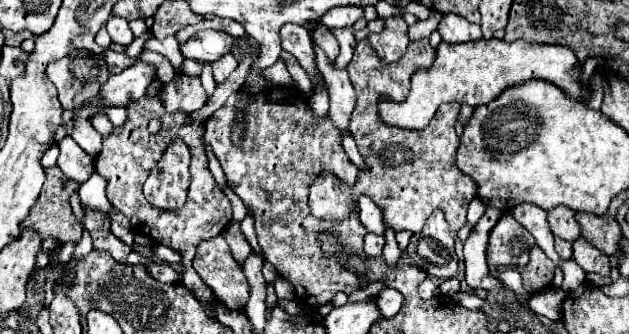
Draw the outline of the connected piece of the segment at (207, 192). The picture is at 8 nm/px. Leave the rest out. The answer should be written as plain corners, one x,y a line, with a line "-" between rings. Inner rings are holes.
145,95
145,97
137,99
137,101
129,101
127,103
127,121
121,127
115,127
103,139
103,151
95,159
95,171
107,179
107,199
111,201
111,205
117,211
121,211
123,215
129,217
133,231
143,233
147,237
153,237
161,245
173,247
173,249
181,251
181,255
185,259
189,259
189,271
183,271
179,281
185,287
193,289
195,295
201,299
201,303
205,307
211,307
207,313
213,315
215,313
215,309
213,309
213,305
215,305
213,303
213,293
209,291
209,287
205,287
205,283
197,275
197,271
191,269
191,261
195,257
197,243
221,235
227,229
227,225
233,221
233,211
231,211
229,199
219,189
219,185
215,183
215,179
213,179
213,175
209,171
209,159
207,159
207,153
205,153
203,133
205,133
203,123
189,121
189,113
175,111
175,113
167,115
165,105
161,103
159,95
153,95
153,97
-
153,117
161,117
163,119
163,129
161,129
159,135
151,135
147,131
147,123
-
173,139
181,139
181,141
187,143
187,147
191,151
191,177
193,177
191,189
189,189
189,199
177,213
153,207
143,195
145,177
149,177
149,171
153,169
153,165
157,165
157,161
165,153
165,147
169,143
173,143

